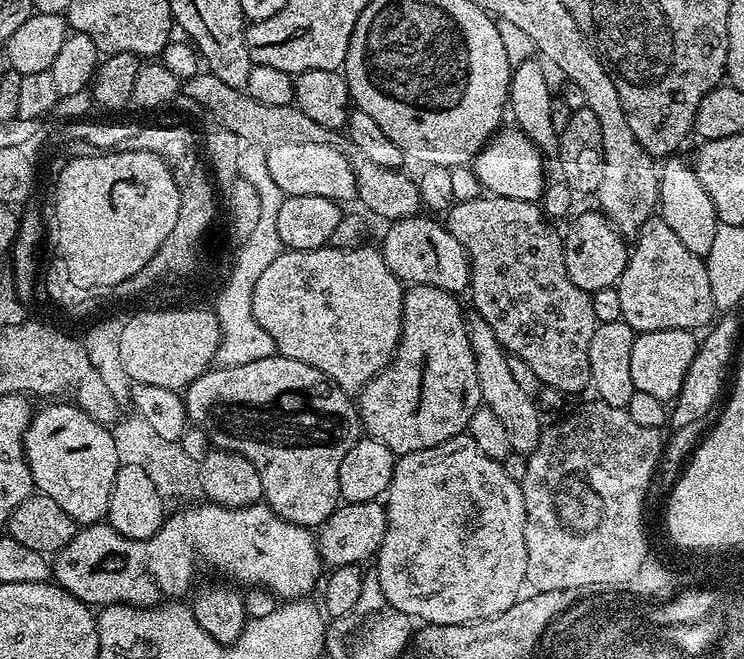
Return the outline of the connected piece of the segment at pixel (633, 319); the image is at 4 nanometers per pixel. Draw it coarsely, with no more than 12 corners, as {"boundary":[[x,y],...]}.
{"boundary":[[653,214],[614,287],[638,334],[704,330],[705,257]]}

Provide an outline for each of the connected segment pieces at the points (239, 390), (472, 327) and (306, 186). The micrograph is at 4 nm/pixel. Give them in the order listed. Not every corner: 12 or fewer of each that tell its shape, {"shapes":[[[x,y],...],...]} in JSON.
{"shapes":[[[279,354],[188,385],[189,421],[313,530],[341,503],[357,401]],[[475,310],[467,313],[483,407],[512,451],[538,446],[541,409],[510,374],[512,360]],[[283,144],[266,170],[285,196],[357,199],[335,144]]]}

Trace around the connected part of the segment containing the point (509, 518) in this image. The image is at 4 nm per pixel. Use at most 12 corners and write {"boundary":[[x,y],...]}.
{"boundary":[[467,434],[399,457],[374,557],[424,624],[510,610],[526,508]]}

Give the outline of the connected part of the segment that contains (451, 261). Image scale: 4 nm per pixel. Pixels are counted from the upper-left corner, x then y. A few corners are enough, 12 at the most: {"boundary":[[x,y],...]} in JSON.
{"boundary":[[424,217],[393,221],[383,260],[407,285],[460,294],[465,248]]}

